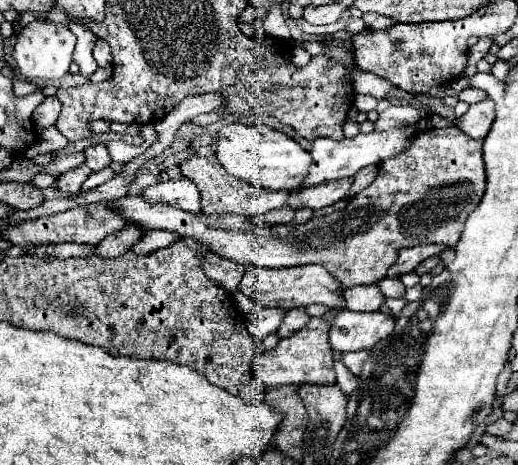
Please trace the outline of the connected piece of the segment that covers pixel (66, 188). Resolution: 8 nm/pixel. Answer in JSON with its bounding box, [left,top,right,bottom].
[56,164,92,194]

